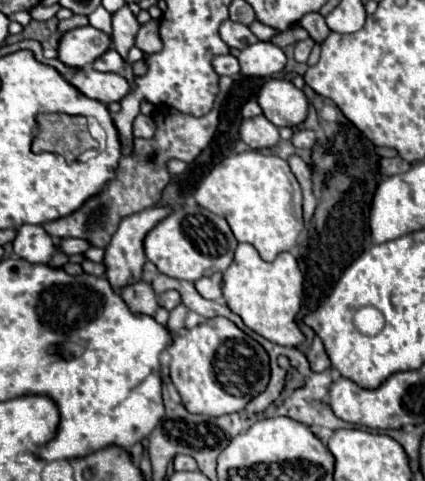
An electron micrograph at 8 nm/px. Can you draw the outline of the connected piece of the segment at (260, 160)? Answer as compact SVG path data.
M246 150L242 154L232 154L212 168L212 172L198 186L194 198L202 208L206 208L206 210L210 210L218 216L224 216L228 220L236 240L252 244L264 260L274 260L280 252L292 250L298 242L300 232L304 230L302 190L300 190L300 184L298 184L296 176L292 174L288 162L282 160L280 156L260 154L256 150Z

